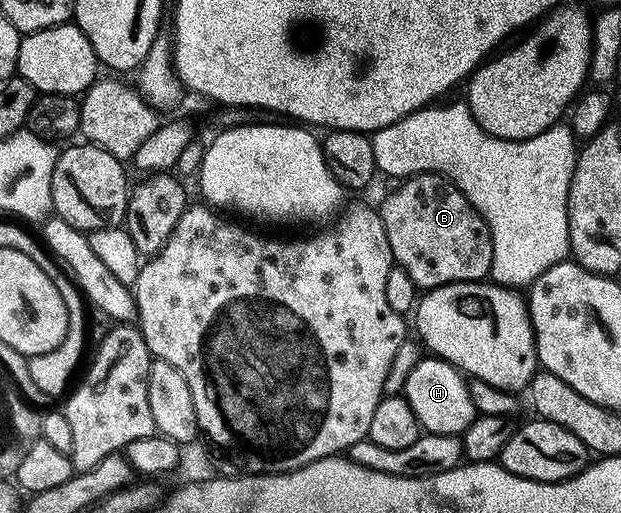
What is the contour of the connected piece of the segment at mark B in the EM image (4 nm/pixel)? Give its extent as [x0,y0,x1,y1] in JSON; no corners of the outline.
[379,173,493,289]

